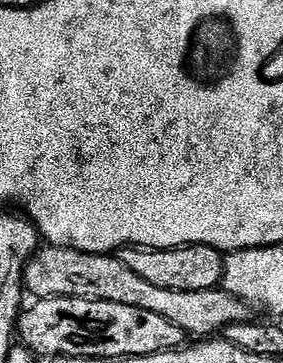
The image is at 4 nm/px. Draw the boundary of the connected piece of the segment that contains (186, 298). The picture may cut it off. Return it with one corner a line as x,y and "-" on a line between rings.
45,245
25,266
24,290
38,299
86,299
87,301
115,301
115,305
135,305
135,309
148,309
179,325
186,336
213,337
236,323
248,323
251,309
239,297
231,297
216,287
199,289
199,293
179,293
179,289
159,289
143,281
132,269
127,269
116,254
96,255
83,253
70,247

